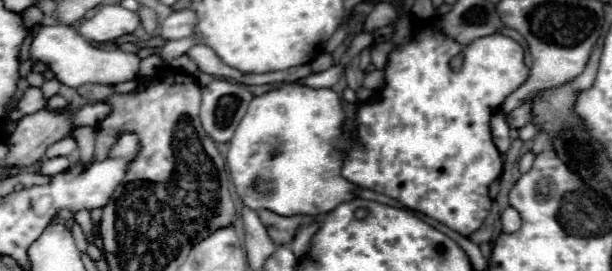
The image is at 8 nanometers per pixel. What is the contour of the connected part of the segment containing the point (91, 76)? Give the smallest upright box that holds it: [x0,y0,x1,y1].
[28,25,140,87]

